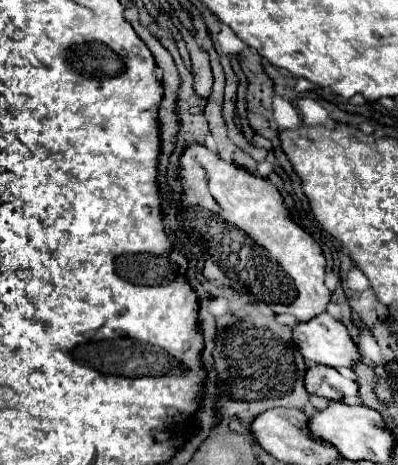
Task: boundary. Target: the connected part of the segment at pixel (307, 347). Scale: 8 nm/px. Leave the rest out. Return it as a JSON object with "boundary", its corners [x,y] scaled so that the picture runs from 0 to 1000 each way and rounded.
{"boundary":[[[827,673],[771,695],[746,695],[736,703],[736,729],[776,781],[887,794],[907,776],[907,759],[877,708]]]}

